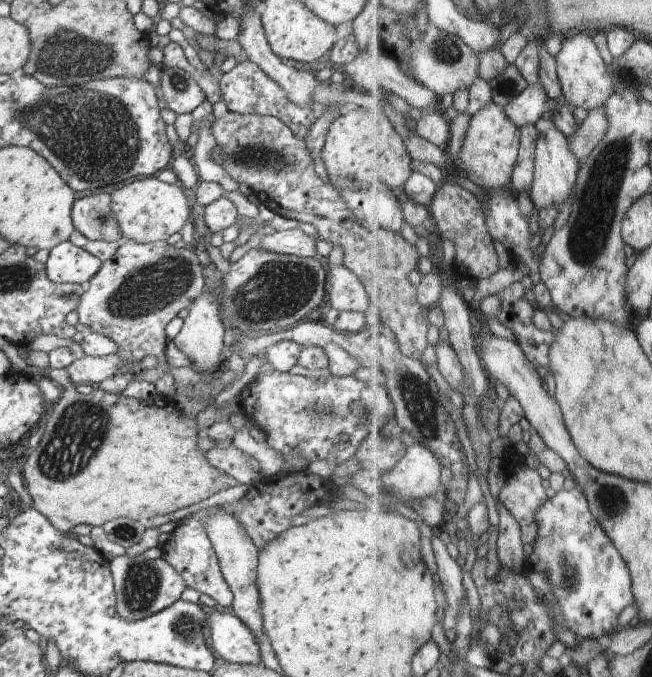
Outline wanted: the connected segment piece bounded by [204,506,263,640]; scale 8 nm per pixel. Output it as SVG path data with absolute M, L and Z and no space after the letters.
M220 506L218 510L212 512L206 520L204 520L204 532L208 535L210 542L217 554L220 570L226 584L228 584L234 600L232 600L232 610L235 615L252 630L252 634L259 637L262 636L263 620L262 611L260 610L260 597L256 588L257 566L259 551L255 544L248 536L248 532L244 530L244 526L238 522L234 512L226 512Z

